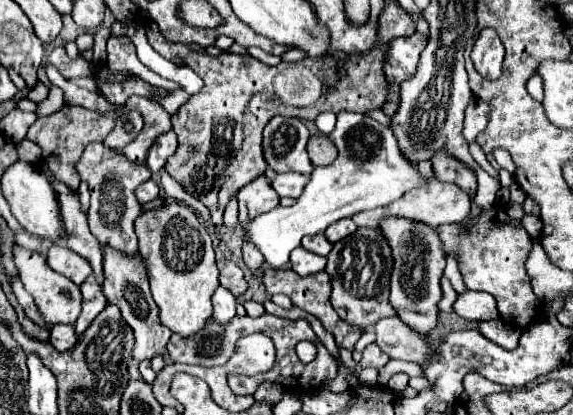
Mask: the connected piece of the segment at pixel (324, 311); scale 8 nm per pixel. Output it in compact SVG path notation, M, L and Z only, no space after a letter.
M264 270L264 284L266 284L266 290L268 290L270 294L282 292L282 294L290 296L290 300L292 300L296 306L300 306L300 308L304 308L306 312L314 314L314 316L322 322L322 326L324 326L328 332L334 334L338 346L344 346L346 350L354 350L354 344L358 342L358 338L360 338L362 332L360 332L358 328L352 328L350 324L344 324L344 322L340 320L340 316L334 312L334 308L332 308L332 304L330 304L330 278L326 276L326 272L318 272L318 274L314 274L314 276L302 278L302 276L298 276L296 272L292 272L292 270Z

